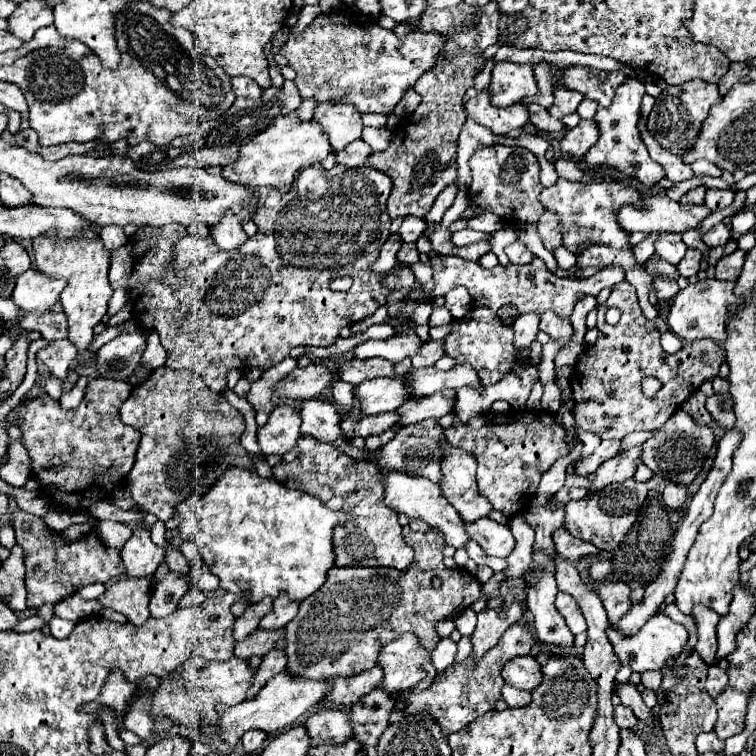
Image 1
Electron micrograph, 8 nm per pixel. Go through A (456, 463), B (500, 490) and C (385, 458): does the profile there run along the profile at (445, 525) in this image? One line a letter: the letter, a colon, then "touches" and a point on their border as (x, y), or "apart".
A: touches (451, 505)
B: apart
C: touches (413, 473)

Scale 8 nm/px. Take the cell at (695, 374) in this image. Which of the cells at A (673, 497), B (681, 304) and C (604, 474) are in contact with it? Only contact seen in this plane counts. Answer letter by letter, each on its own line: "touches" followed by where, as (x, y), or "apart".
A: apart
B: touches (705, 339)
C: touches (606, 460)

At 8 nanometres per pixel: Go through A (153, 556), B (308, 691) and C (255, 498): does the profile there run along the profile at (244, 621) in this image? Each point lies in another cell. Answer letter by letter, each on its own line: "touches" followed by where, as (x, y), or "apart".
A: apart
B: apart
C: touches (261, 599)

